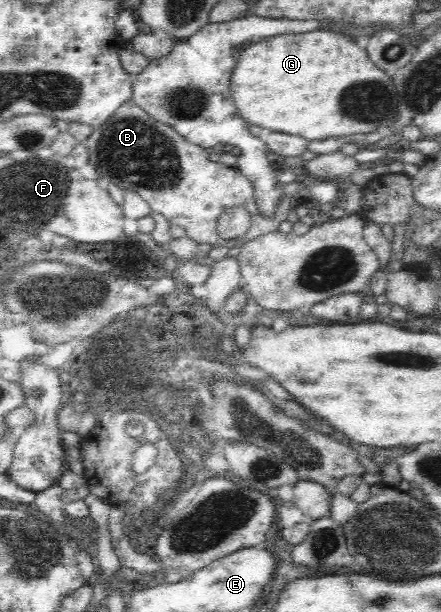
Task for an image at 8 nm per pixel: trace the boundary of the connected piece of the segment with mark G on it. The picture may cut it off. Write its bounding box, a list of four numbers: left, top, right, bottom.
[230,29,399,142]

